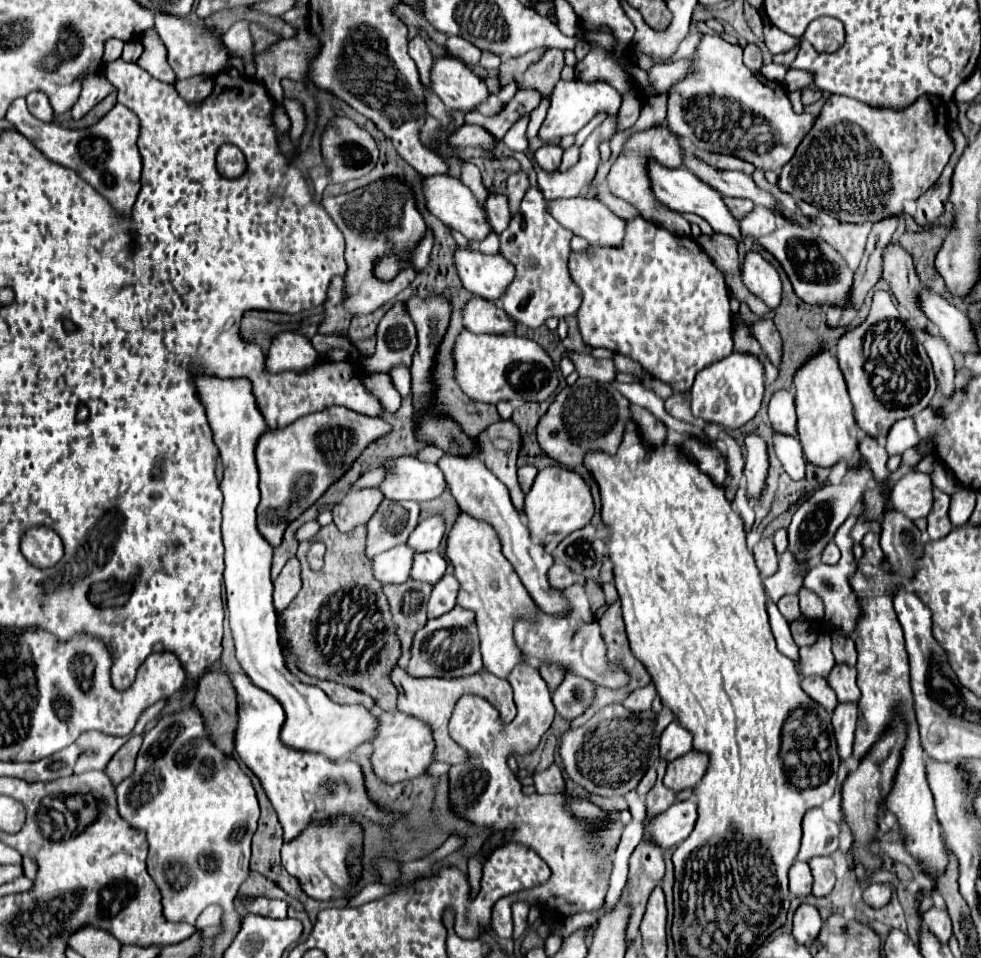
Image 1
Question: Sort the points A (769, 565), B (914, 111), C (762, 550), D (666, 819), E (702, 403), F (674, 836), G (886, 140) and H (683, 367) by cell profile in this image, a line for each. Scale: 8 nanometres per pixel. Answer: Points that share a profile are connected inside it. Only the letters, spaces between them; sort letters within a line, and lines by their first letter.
A C
B G
D F
E
H

